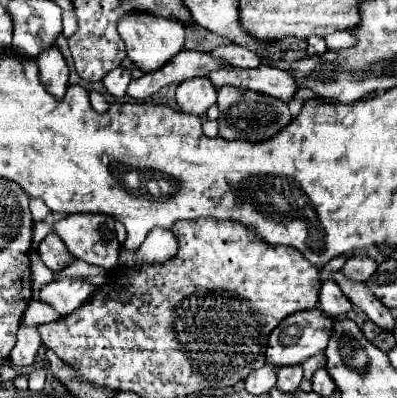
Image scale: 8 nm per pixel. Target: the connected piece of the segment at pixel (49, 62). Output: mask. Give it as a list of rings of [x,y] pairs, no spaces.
[[[58,46],[46,48],[36,58],[36,64],[40,68],[40,80],[46,86],[46,90],[50,90],[52,96],[62,98],[68,86],[68,64]]]

